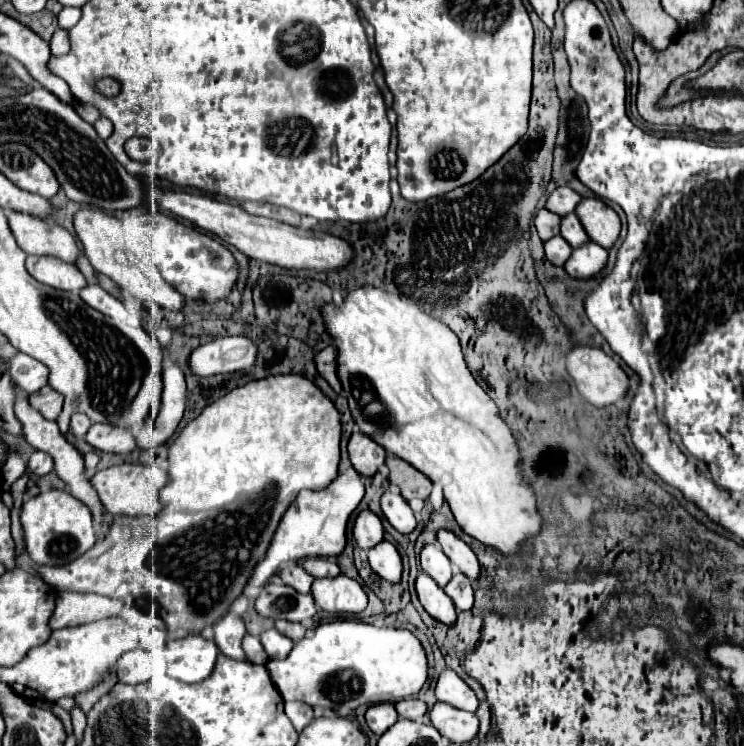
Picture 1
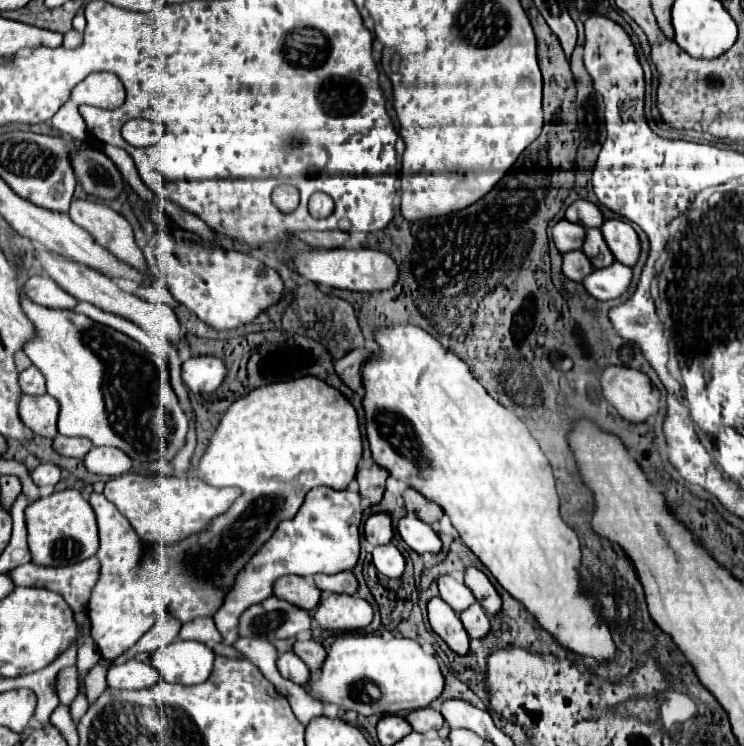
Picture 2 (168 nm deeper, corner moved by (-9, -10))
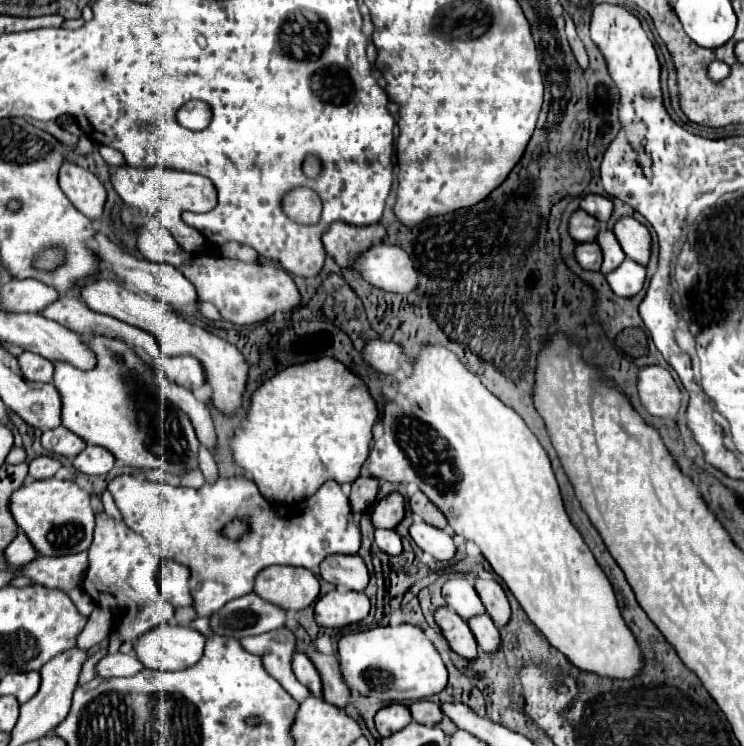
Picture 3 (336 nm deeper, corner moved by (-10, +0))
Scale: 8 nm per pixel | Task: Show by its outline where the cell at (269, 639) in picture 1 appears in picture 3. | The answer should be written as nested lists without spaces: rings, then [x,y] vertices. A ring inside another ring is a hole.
[[[295,652],[291,666],[293,666],[293,674],[297,676],[297,680],[303,682],[311,690],[311,694],[319,698],[321,696],[321,680],[319,680],[319,672],[315,672],[315,666],[311,664],[311,660],[305,654]]]

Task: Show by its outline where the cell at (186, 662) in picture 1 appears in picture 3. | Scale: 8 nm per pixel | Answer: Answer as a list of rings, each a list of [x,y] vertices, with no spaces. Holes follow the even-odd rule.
[[[161,624],[143,634],[135,644],[135,654],[145,668],[183,670],[203,656],[205,636],[191,626]]]

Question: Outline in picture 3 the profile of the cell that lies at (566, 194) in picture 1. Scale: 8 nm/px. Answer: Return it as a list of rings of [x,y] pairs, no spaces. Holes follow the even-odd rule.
[[[587,194],[581,204],[579,204],[581,210],[589,212],[591,216],[595,216],[597,220],[601,222],[607,222],[609,216],[611,216],[611,210],[613,210],[613,202],[607,198],[607,196],[599,196],[599,194]]]

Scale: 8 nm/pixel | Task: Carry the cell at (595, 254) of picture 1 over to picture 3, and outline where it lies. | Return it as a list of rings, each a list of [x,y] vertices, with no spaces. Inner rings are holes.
[[[625,258],[623,264],[619,268],[615,268],[613,272],[605,274],[607,284],[611,286],[611,290],[617,296],[633,296],[643,288],[645,282],[645,266]]]

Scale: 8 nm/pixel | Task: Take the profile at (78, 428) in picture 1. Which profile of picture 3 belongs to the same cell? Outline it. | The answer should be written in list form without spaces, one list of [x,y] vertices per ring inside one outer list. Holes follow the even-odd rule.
[[[63,426],[45,430],[41,436],[41,444],[45,450],[67,456],[67,458],[75,458],[87,446],[87,442],[83,438],[79,438],[77,434],[73,434],[71,430],[67,430]]]

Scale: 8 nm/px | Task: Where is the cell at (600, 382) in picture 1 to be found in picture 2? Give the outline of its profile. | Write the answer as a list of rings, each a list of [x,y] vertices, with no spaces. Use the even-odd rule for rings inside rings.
[[[606,366],[602,372],[602,388],[606,400],[620,412],[622,418],[630,422],[646,422],[650,416],[654,416],[660,410],[660,390],[652,386],[650,378],[638,370],[626,368],[626,366]]]

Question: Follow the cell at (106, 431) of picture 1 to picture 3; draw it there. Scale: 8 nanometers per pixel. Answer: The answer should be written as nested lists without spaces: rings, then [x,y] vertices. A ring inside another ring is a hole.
[[[89,444],[73,460],[73,466],[83,474],[107,474],[115,466],[115,456],[107,448]]]

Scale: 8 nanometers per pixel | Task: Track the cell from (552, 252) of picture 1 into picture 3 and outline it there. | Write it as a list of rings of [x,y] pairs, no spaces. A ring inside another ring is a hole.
[[[585,242],[585,244],[577,244],[575,248],[575,260],[579,262],[579,266],[583,270],[591,270],[591,272],[599,272],[601,268],[601,248],[597,242]]]

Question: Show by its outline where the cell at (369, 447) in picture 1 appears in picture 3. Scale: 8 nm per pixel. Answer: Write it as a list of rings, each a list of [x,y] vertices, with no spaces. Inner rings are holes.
[[[359,476],[355,482],[353,482],[353,490],[351,490],[351,508],[353,510],[367,510],[373,502],[375,502],[375,496],[379,492],[379,480],[373,478],[373,476]]]

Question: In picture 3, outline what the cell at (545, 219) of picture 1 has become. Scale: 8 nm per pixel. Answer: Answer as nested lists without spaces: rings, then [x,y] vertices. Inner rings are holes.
[[[575,210],[569,218],[567,232],[575,242],[593,242],[599,228],[601,228],[599,220],[595,220],[591,214],[587,214],[583,210]]]

